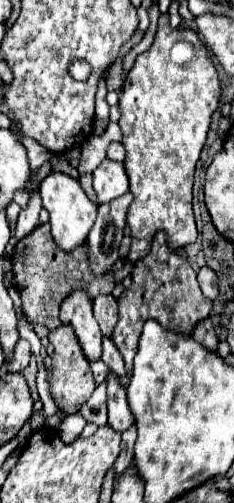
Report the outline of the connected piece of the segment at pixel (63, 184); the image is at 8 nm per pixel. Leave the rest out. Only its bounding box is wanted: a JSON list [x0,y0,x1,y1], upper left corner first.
[40,172,96,252]

